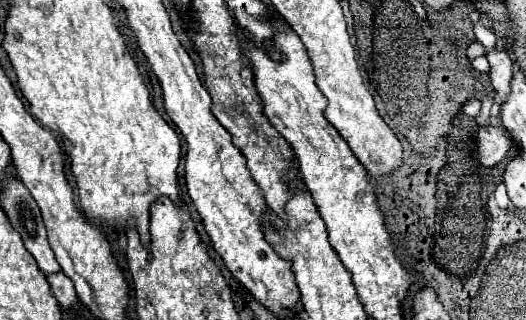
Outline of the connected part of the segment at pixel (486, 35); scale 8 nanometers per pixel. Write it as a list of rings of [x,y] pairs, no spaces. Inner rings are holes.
[[[475,23],[475,37],[477,37],[477,41],[481,41],[485,45],[487,51],[493,49],[497,43],[497,35],[491,29],[487,29],[483,23]]]

